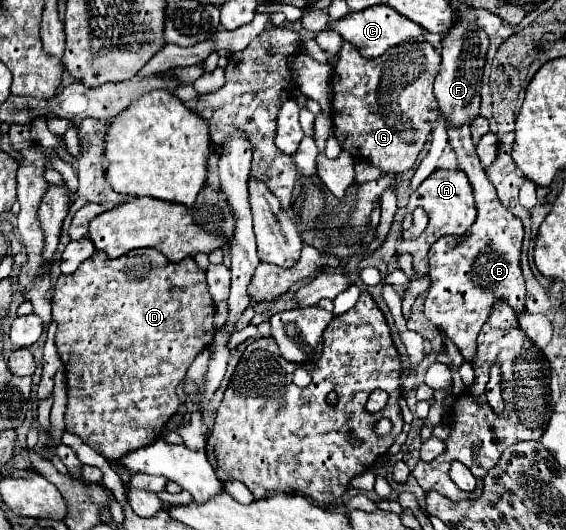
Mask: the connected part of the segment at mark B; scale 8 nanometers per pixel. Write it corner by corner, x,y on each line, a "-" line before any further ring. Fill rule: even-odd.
466,124
466,128
454,128
454,132
448,132
448,140
458,156
460,168
466,172
474,188
478,218
466,230
464,236
444,236
442,240
436,240
430,246
430,288
424,300
424,314
458,346
464,360
470,362
476,356
478,332
498,300
510,304
516,316
520,316
524,310
526,286
520,270
520,248
524,228
522,222
516,216
512,216
498,200
496,188
488,180
476,156
476,148
470,140
470,124

